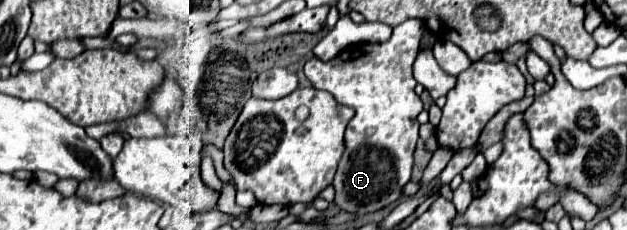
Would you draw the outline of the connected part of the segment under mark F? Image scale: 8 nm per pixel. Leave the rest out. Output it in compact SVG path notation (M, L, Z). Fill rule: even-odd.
M411 18L393 28L393 36L381 44L355 44L335 58L323 62L311 58L305 76L317 90L329 92L339 104L355 110L345 130L345 154L339 162L333 186L335 204L347 212L369 214L401 196L401 188L411 178L413 152L419 140L417 114L423 110L415 94L411 64L417 56L425 22Z

